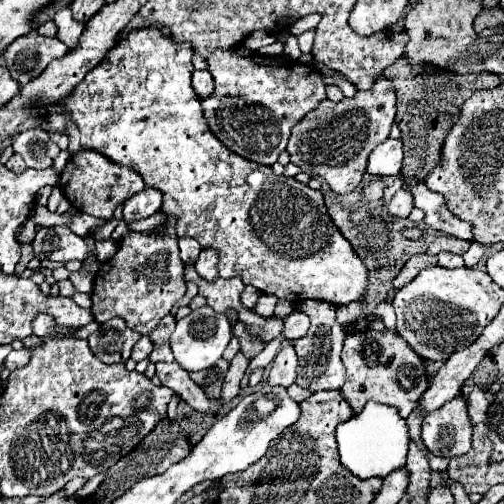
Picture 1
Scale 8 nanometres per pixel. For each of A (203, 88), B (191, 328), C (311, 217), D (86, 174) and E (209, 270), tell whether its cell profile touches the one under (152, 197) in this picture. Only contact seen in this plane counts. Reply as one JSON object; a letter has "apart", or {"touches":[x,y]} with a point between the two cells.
{"A":"apart","B":"apart","C":{"touches":[161,193]},"D":{"touches":[133,195]},"E":"apart"}

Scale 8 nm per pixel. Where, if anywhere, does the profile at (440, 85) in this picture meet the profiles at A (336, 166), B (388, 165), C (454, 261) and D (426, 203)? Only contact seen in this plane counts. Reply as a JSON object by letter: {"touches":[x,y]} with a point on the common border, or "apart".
{"A":{"touches":[394,94]},"B":{"touches":[402,155]},"C":"apart","D":{"touches":[414,178]}}

